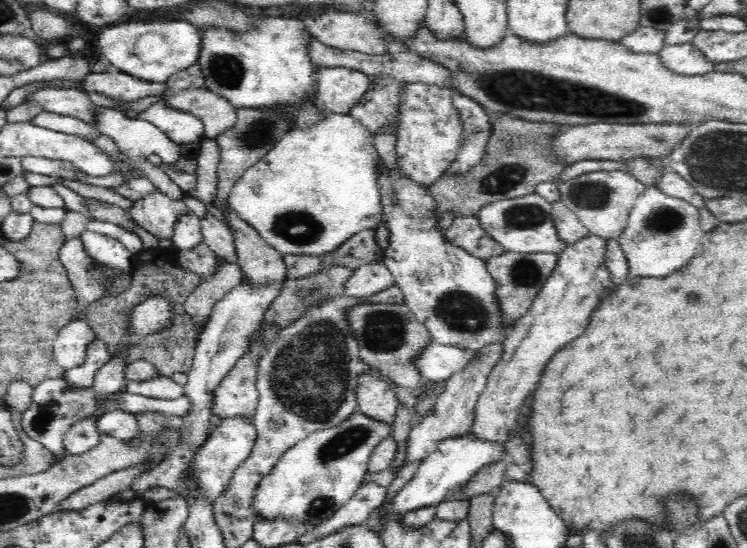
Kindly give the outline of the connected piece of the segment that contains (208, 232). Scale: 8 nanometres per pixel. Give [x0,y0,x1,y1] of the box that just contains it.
[200,213,238,264]

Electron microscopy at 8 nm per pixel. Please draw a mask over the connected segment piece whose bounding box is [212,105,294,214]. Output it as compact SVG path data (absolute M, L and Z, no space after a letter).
M282 105L237 108L234 124L224 132L218 133L218 136L214 138L219 150L217 193L212 202L214 208L224 214L232 190L234 190L238 180L242 178L242 174L260 162L272 148L276 148L276 144L284 138L284 135L293 129L294 113L290 113Z

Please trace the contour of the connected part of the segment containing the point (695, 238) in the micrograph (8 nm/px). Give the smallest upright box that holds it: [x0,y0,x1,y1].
[617,186,704,278]

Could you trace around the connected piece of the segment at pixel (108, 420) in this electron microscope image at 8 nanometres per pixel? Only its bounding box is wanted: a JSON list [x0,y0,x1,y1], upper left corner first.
[98,408,140,441]

